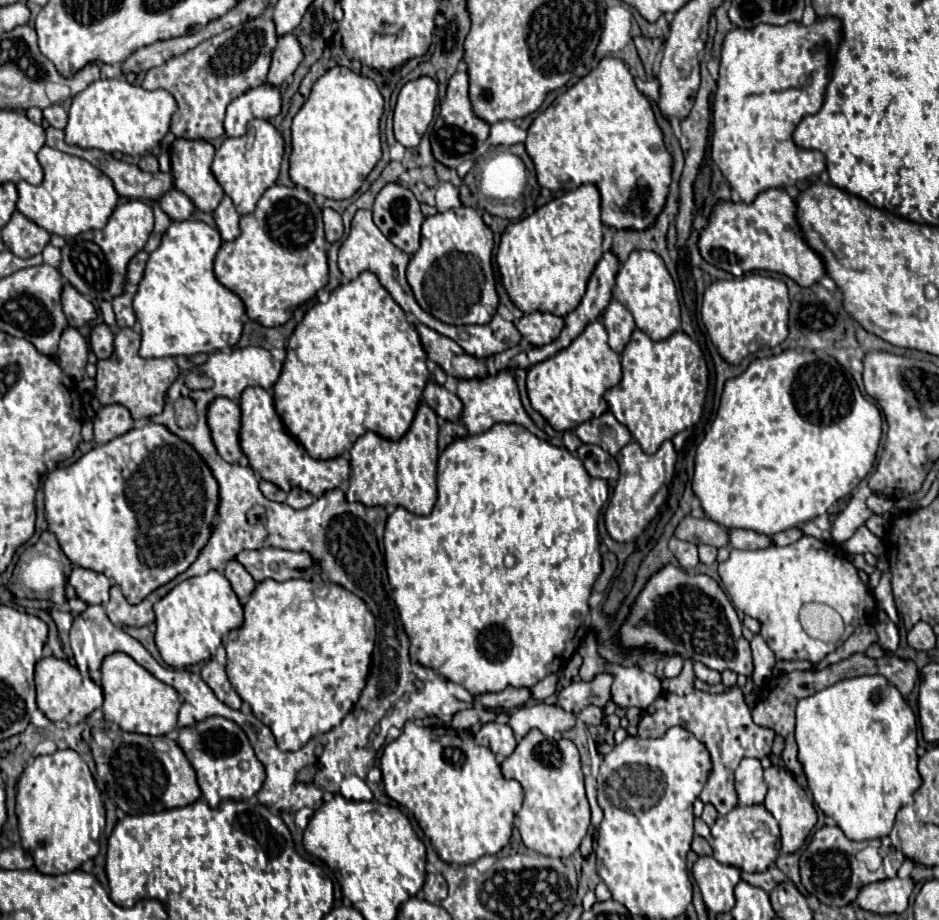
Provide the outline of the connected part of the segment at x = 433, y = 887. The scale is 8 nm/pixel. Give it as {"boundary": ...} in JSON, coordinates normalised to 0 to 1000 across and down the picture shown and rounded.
{"boundary":[[[456,949],[454,951],[454,958],[452,958],[449,968],[452,968],[454,979],[458,979],[458,982],[469,982],[477,973],[475,958],[466,949]]]}

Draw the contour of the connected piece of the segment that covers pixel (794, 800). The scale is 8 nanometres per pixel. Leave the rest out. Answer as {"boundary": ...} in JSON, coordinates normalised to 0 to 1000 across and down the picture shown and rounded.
{"boundary":[[[822,832],[822,834],[814,836],[814,849],[818,853],[818,864],[814,868],[814,875],[816,875],[816,879],[824,886],[824,890],[831,897],[833,925],[835,927],[846,927],[848,923],[852,923],[856,918],[860,905],[869,897],[869,879],[867,879],[865,871],[860,868],[858,860],[846,849],[846,845],[841,842],[841,838],[837,838],[835,834]]]}

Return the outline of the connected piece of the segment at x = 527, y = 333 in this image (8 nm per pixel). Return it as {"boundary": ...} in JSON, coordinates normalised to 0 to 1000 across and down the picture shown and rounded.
{"boundary":[[[571,338],[564,342],[556,342],[556,347],[552,347],[547,353],[554,360],[554,364],[567,375],[584,375],[601,358],[601,347],[588,340]]]}

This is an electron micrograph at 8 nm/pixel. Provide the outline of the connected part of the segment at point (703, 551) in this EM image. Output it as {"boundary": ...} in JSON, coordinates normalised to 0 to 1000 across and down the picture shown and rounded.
{"boundary":[[[743,592],[743,603],[750,614],[758,614],[763,610],[763,601],[765,601],[765,597],[758,592]]]}

